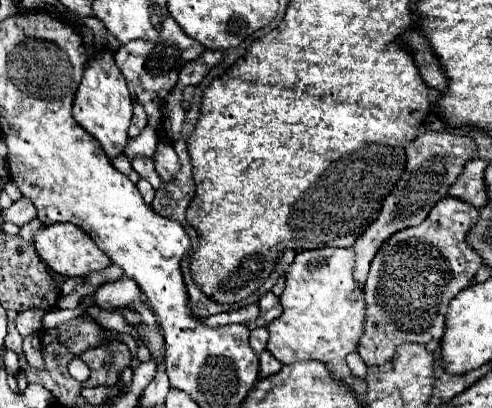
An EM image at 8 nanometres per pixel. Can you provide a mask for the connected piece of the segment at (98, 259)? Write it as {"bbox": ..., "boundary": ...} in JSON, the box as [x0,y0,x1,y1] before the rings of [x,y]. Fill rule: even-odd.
{"bbox":[34,224,112,278],"boundary":[[[52,224],[52,226],[40,228],[36,232],[36,236],[34,236],[34,246],[36,246],[38,256],[54,272],[62,274],[64,278],[70,278],[70,276],[88,276],[90,272],[108,268],[112,264],[110,258],[96,246],[92,236],[86,234],[82,228],[78,228],[74,224]]]}

